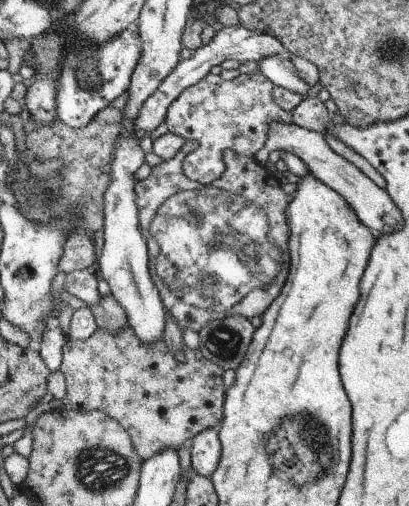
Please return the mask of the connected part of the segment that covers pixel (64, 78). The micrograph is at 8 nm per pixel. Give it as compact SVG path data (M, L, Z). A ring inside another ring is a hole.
M136 25L116 34L104 44L66 40L62 46L58 76L56 76L56 96L54 112L56 117L70 128L84 128L94 114L110 107L110 103L127 90L132 72L140 54L140 38Z

